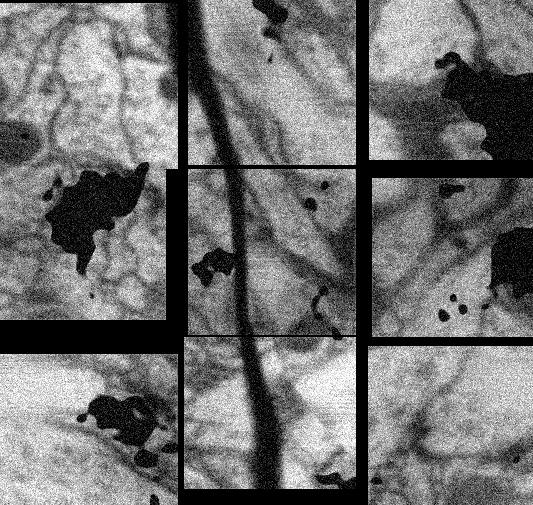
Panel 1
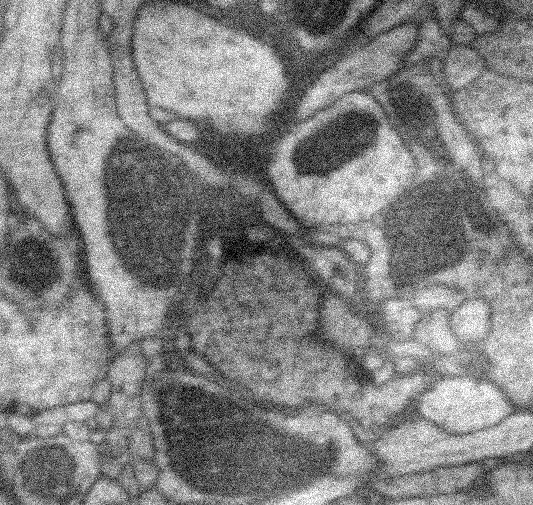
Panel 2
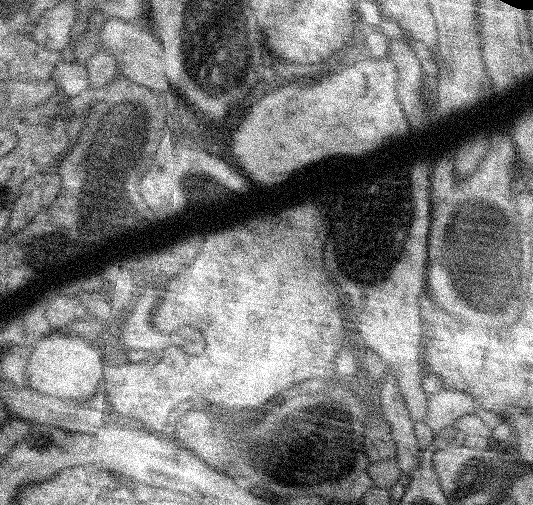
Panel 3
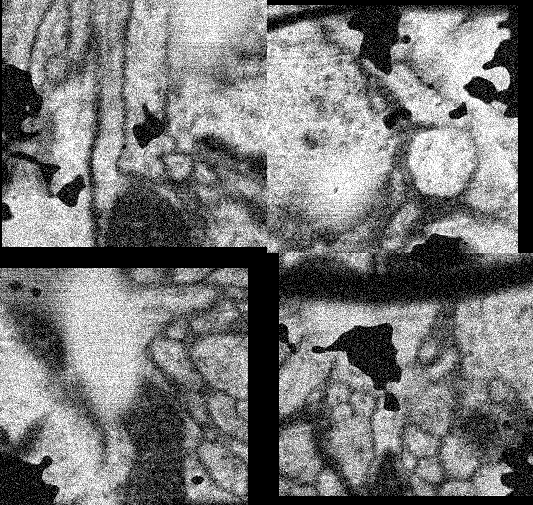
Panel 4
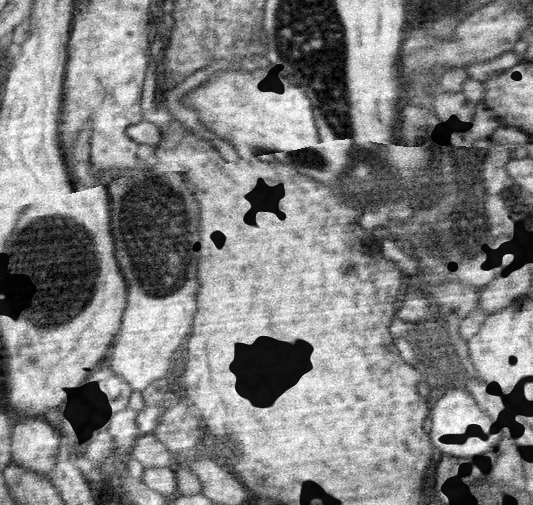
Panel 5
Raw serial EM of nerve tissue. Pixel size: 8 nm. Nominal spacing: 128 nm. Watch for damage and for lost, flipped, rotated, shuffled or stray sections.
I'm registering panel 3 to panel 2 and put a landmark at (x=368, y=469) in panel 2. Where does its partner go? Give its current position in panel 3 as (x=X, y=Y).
(x=151, y=460)

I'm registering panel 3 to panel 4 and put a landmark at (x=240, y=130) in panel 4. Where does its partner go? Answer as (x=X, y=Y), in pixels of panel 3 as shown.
(x=314, y=151)

